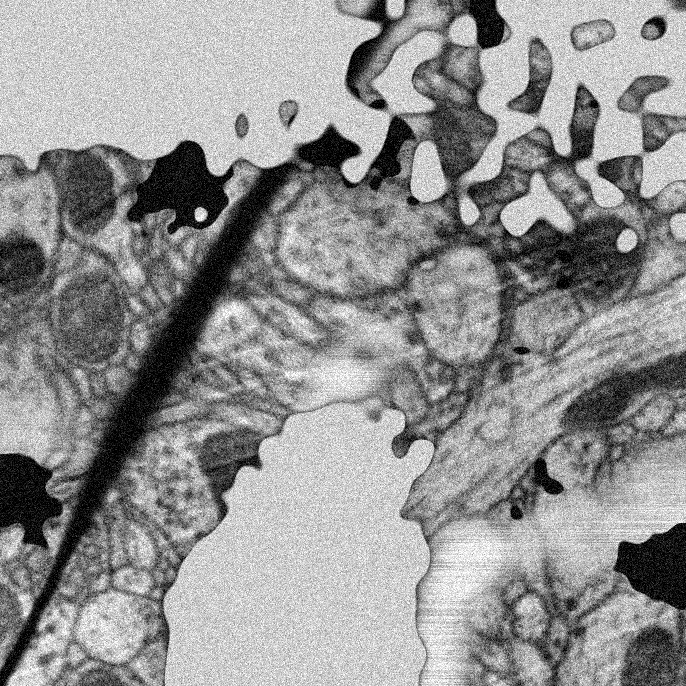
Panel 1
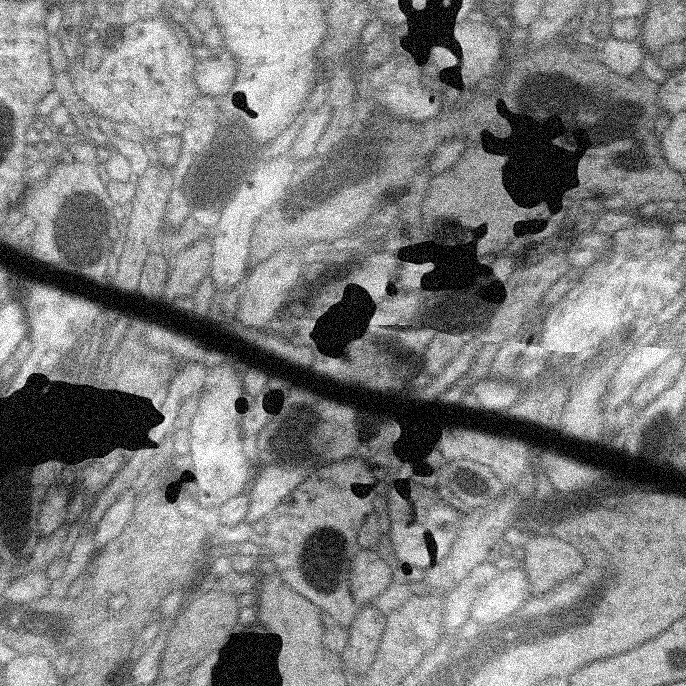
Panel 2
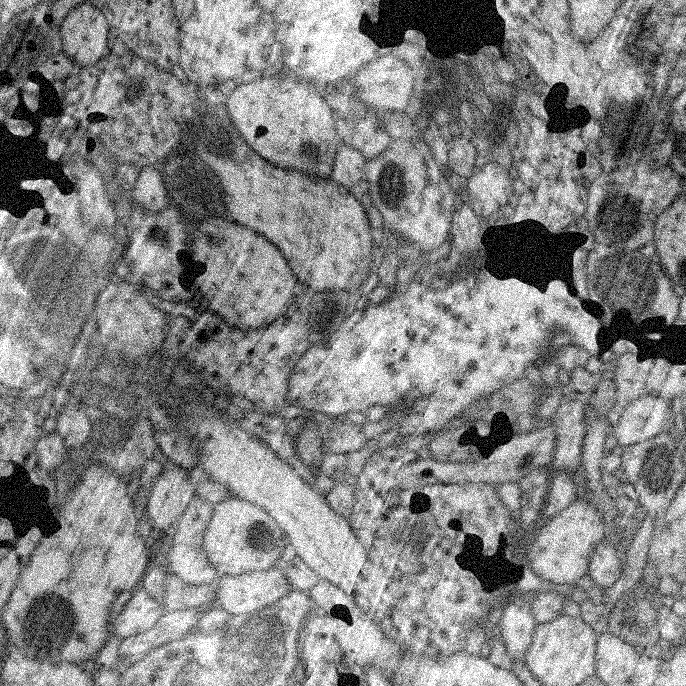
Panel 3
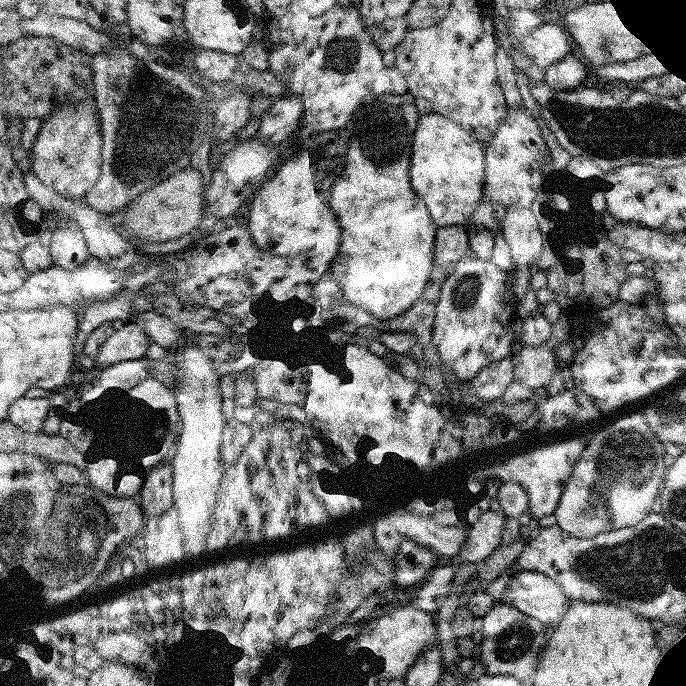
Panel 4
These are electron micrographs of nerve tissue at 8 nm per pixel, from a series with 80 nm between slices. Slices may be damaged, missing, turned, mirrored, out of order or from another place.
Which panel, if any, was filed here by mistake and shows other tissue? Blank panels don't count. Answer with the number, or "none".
2

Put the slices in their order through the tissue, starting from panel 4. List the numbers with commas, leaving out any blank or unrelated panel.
4, 3, 1

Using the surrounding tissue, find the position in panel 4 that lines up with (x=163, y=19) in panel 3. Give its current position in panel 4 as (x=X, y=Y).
(x=404, y=8)

